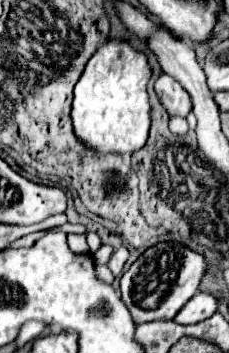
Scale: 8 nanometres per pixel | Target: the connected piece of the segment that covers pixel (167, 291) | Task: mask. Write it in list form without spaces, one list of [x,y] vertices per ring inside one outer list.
[[[158,242],[146,248],[138,256],[138,260],[122,274],[120,278],[122,300],[132,312],[136,324],[152,320],[170,320],[198,292],[198,284],[206,270],[208,262],[202,254],[178,242]]]

